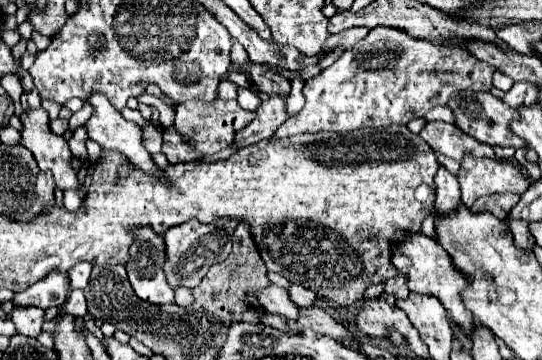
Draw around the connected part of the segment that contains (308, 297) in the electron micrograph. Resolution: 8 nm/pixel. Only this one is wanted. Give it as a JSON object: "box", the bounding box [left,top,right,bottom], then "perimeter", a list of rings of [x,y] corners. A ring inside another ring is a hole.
{"box":[289,285,317,309],"perimeter":[[[291,285],[291,287],[289,287],[289,295],[291,295],[293,301],[295,301],[299,307],[303,307],[303,309],[315,307],[315,301],[317,301],[317,293],[315,293],[315,291],[309,291],[309,289],[301,287],[301,285]]]}

